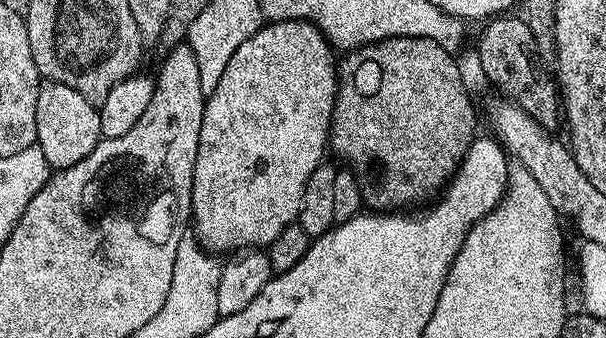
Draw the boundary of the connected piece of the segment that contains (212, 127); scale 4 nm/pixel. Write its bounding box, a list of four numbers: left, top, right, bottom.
[190,19,338,253]

